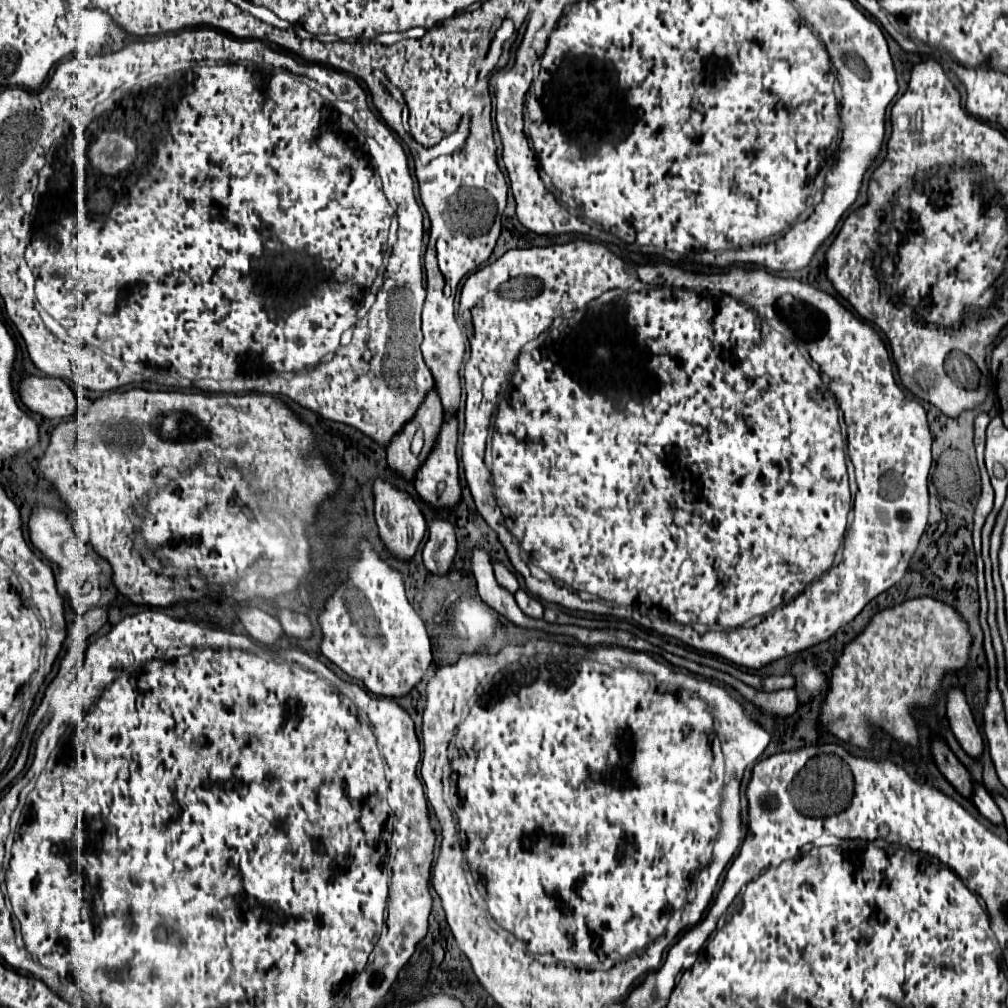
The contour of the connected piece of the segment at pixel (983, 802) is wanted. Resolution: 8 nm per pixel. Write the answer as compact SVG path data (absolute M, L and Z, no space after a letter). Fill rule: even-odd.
M975 783L973 803L975 803L975 807L979 809L979 813L981 813L985 819L989 819L989 821L995 823L995 825L1003 825L1003 815L1001 815L1001 811L999 811L995 799L985 791L983 785L977 785L977 783Z

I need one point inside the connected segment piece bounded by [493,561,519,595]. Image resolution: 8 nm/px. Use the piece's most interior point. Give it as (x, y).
(505, 578)

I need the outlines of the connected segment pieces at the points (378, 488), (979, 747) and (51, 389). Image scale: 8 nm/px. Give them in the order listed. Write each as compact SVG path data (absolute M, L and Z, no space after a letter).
M381 479L375 481L373 493L375 493L375 519L377 519L381 543L387 547L387 551L395 559L409 563L425 535L425 519L417 507L417 503L405 491L399 491Z
M951 689L947 693L947 717L949 717L951 729L953 729L959 745L963 747L963 751L969 757L979 759L985 751L985 745L983 745L983 737L973 721L973 715L969 711L963 691Z
M21 375L17 391L29 411L47 419L65 419L77 411L73 389L57 377Z

